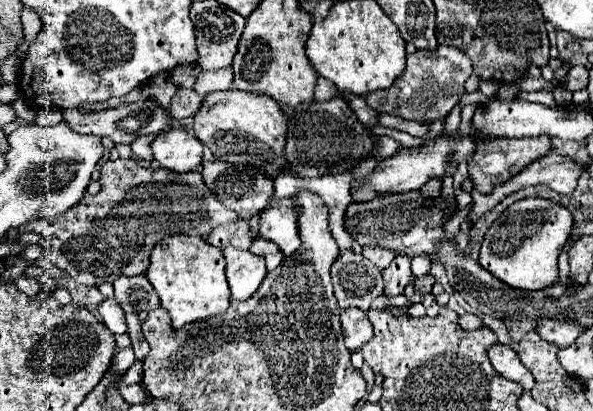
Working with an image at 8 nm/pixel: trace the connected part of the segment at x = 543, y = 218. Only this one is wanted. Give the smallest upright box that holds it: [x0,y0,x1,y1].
[479,198,573,290]

